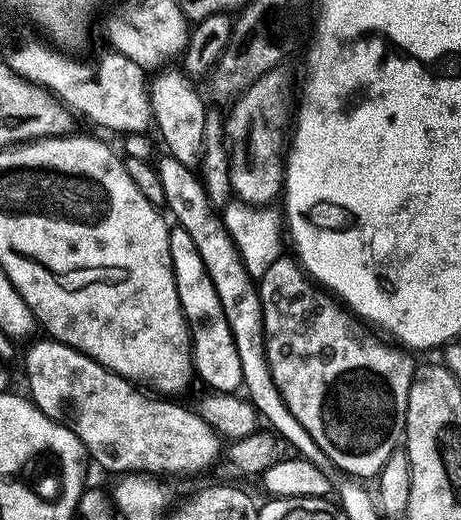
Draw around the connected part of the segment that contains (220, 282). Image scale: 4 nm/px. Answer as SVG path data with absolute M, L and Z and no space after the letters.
M166 154L157 160L161 187L165 190L165 208L173 217L174 223L193 238L193 246L197 246L197 254L201 254L201 262L205 262L205 270L213 282L213 290L217 290L217 298L221 298L221 310L225 310L225 322L229 322L229 330L233 334L233 342L237 346L237 355L241 358L241 374L243 375L242 391L246 399L251 401L256 413L268 420L270 431L281 437L288 445L296 448L298 455L304 460L313 462L318 468L327 470L332 467L331 460L309 438L309 430L293 418L293 410L285 406L281 398L281 390L277 390L277 382L273 382L273 374L267 361L267 339L263 333L263 307L259 301L259 290L256 277L245 270L245 262L233 242L227 227L223 225L220 209L215 201L209 198L202 179L196 169L181 166L177 158Z

